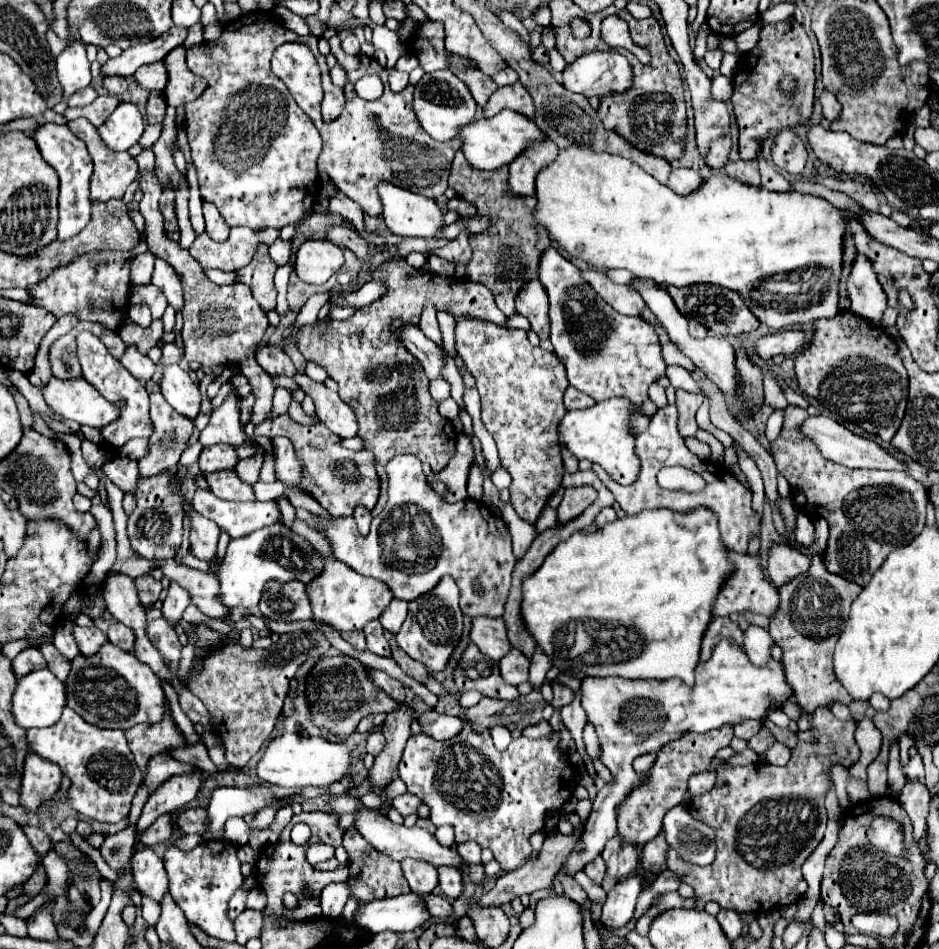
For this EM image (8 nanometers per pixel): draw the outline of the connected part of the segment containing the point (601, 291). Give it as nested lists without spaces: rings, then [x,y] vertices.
[[[585,269],[581,271],[583,281],[591,283],[597,295],[611,303],[615,311],[621,315],[641,315],[645,309],[643,297],[635,291],[635,287],[625,287],[625,285],[615,285],[605,271],[595,271],[595,269]]]

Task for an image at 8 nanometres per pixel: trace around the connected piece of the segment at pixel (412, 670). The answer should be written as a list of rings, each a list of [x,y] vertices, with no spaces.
[[[385,631],[385,639],[389,641],[389,645],[391,645],[391,657],[395,659],[395,663],[407,673],[407,675],[411,675],[413,679],[417,679],[419,683],[423,683],[423,679],[427,679],[429,675],[427,675],[427,669],[425,669],[425,665],[423,663],[419,663],[419,661],[413,661],[399,645],[397,645],[397,641],[395,641],[395,635],[393,633],[389,633],[389,631]]]

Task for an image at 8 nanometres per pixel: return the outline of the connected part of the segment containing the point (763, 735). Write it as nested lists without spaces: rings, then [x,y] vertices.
[[[761,727],[761,731],[759,731],[755,737],[751,737],[751,739],[747,741],[747,747],[753,749],[755,753],[765,753],[765,749],[771,747],[773,743],[775,743],[773,735],[771,735],[765,727]]]

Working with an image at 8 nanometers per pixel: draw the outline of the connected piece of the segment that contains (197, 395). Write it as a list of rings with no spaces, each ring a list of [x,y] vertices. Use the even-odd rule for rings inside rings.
[[[169,365],[165,369],[165,375],[159,387],[167,403],[177,413],[189,419],[195,419],[199,415],[203,395],[199,391],[199,385],[189,377],[189,371],[183,365]]]

